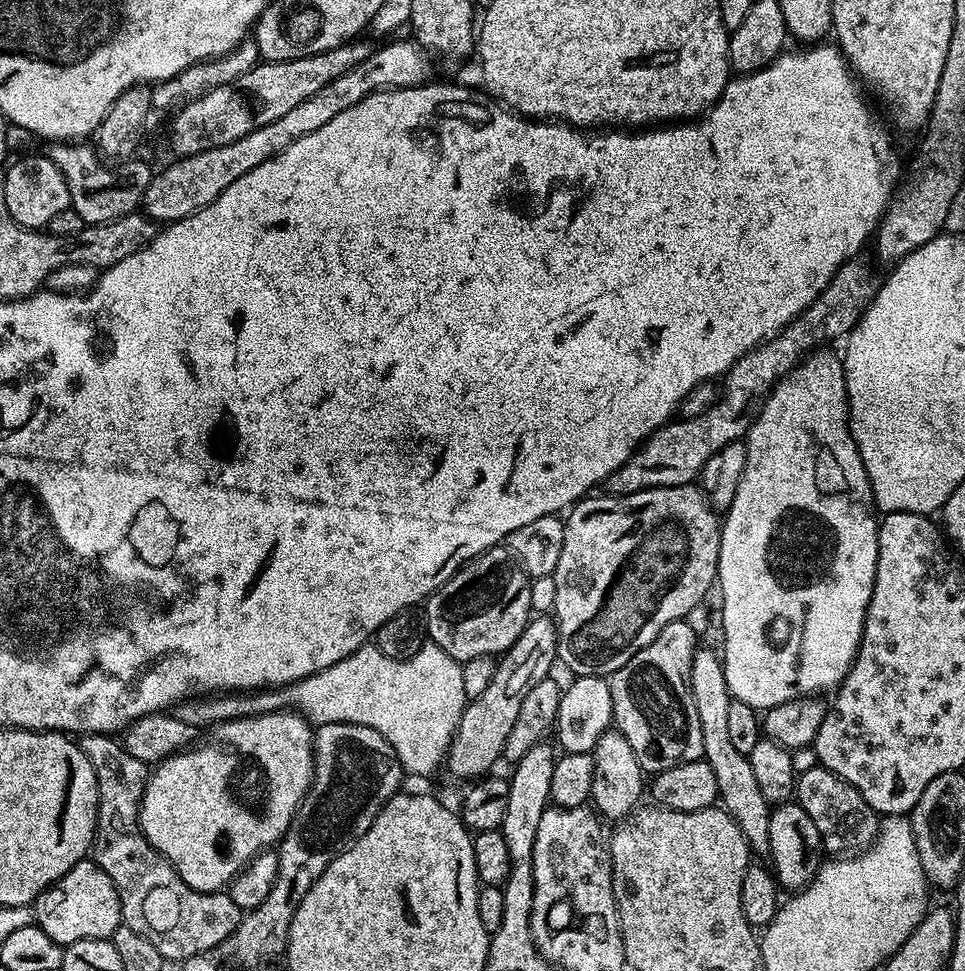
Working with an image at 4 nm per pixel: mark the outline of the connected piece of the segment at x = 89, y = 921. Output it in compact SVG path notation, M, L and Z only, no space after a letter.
M79 860L61 880L44 889L34 901L34 923L54 942L65 946L83 940L107 940L121 927L124 915L114 882L95 860Z

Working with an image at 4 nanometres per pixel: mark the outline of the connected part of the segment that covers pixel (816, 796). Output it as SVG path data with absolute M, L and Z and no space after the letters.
M819 766L808 768L805 772L803 769L796 777L794 800L795 803L802 806L802 810L806 810L806 814L810 814L814 826L818 826L818 834L825 853L859 854L876 841L876 834L880 831L881 817L868 805L866 798L862 798L862 794L858 794L858 790L854 790L854 786L850 786L850 782L838 778L838 774Z

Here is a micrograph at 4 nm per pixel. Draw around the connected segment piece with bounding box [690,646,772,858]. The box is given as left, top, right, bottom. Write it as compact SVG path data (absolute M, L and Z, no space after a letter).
M697 647L692 656L690 666L690 690L694 698L694 706L698 709L698 722L702 726L703 760L708 763L710 770L714 770L714 779L718 781L720 791L718 800L725 812L734 818L738 830L746 838L749 849L764 858L770 850L770 814L772 808L762 798L762 790L754 779L754 770L750 770L747 756L738 754L732 745L728 733L728 711L732 705L732 695L726 686L724 661L721 653L712 648Z

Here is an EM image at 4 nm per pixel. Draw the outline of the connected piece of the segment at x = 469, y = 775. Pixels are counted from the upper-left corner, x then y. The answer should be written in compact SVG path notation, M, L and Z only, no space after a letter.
M548 614L529 619L518 642L499 657L490 686L486 686L478 698L464 705L464 713L448 748L446 772L448 768L450 775L472 782L493 771L494 760L504 754L506 738L518 718L518 710L522 710L526 694L530 694L538 682L549 679L551 672L548 671L557 660L555 619Z

